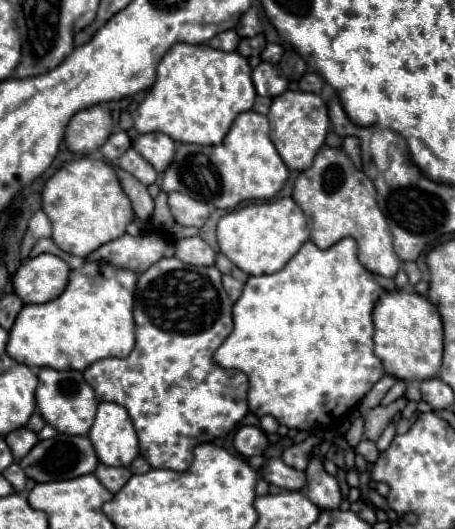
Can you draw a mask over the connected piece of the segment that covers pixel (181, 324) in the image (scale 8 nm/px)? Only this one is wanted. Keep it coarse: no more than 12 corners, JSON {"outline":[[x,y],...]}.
{"outline":[[161,258],[135,292],[137,344],[83,376],[127,408],[151,468],[249,412],[213,362],[233,330],[215,266]]}

